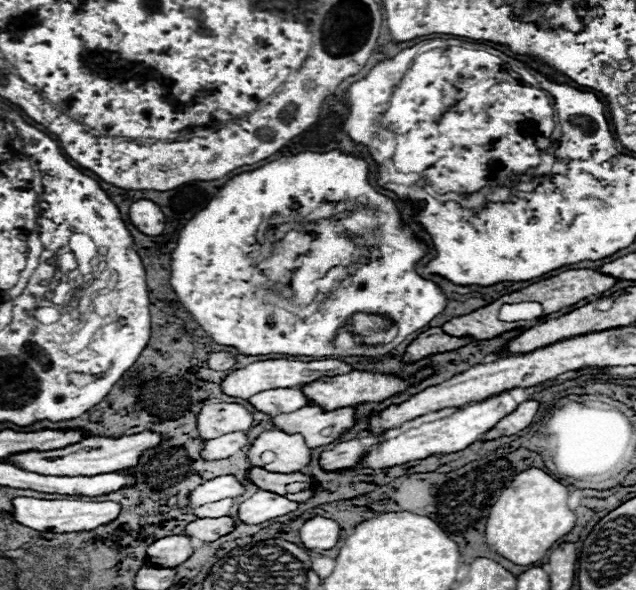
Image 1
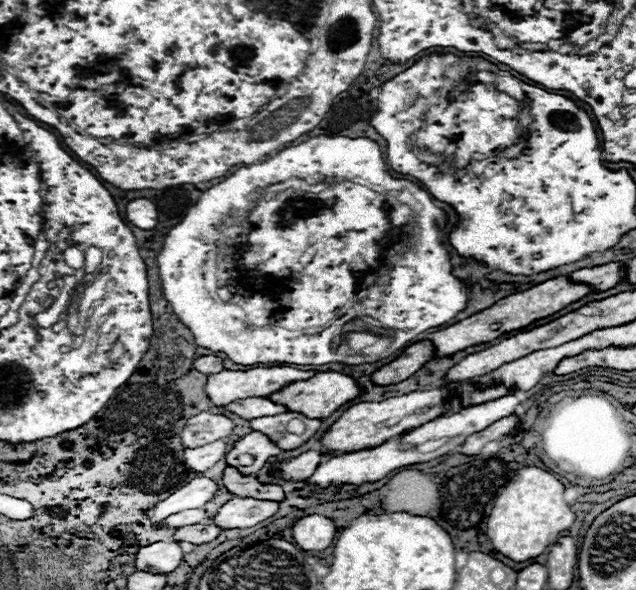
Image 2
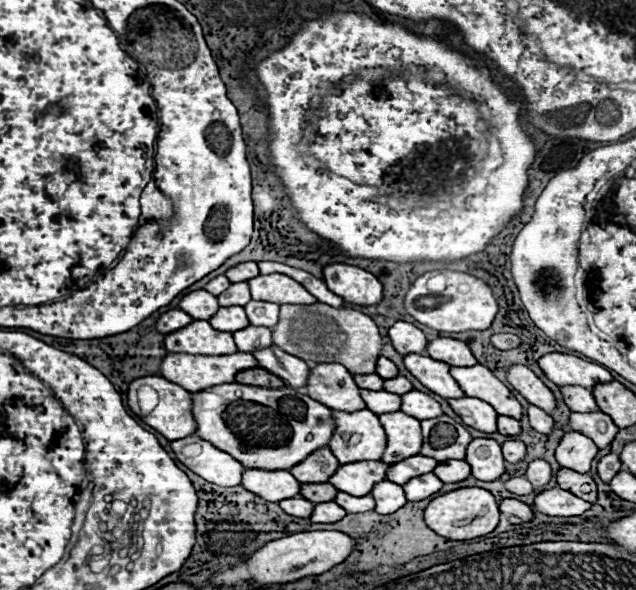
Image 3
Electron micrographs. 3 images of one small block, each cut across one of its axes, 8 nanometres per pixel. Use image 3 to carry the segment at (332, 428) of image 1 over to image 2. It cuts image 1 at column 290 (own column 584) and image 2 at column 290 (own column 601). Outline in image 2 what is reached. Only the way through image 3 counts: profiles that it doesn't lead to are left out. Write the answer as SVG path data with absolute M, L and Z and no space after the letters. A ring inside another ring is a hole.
M286 412L286 414L278 414L278 416L254 418L254 420L250 420L250 426L252 426L252 430L272 436L272 440L276 440L280 444L280 448L290 450L290 448L302 446L312 436L316 436L316 432L322 426L322 420L306 418L304 414L298 414L298 412Z

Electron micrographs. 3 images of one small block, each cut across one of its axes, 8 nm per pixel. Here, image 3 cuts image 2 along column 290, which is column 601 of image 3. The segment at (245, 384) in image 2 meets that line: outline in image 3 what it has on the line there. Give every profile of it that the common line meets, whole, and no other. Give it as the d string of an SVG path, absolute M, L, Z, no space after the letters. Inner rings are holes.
M560 352L544 354L538 360L538 366L558 386L574 384L574 386L594 388L594 384L612 380L610 372L604 366L594 364L594 362L586 362L586 360L578 358L578 356L560 354Z

